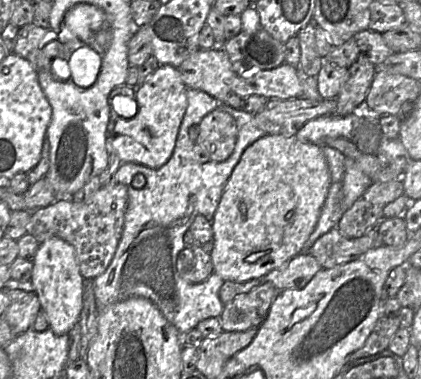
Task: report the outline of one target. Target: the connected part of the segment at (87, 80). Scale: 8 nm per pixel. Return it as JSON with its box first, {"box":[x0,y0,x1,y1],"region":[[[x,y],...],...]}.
{"box":[68,47,101,87],"region":[[[89,47],[76,50],[68,61],[72,81],[80,87],[92,86],[101,69],[101,56]]]}

